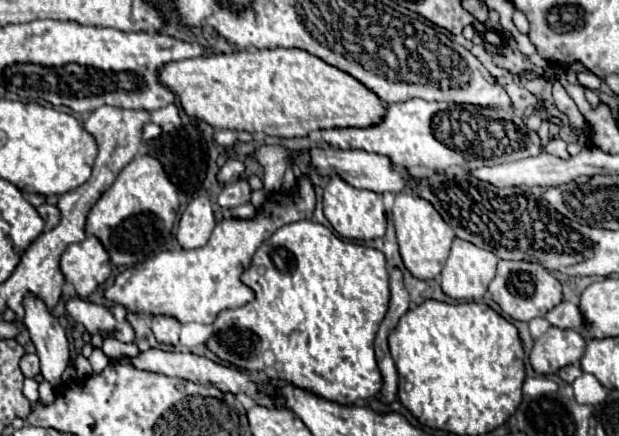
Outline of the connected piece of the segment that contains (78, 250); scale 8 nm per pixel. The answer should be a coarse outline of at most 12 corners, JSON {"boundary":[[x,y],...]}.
{"boundary":[[96,237],[60,257],[64,279],[86,299],[110,277],[110,257]]}

